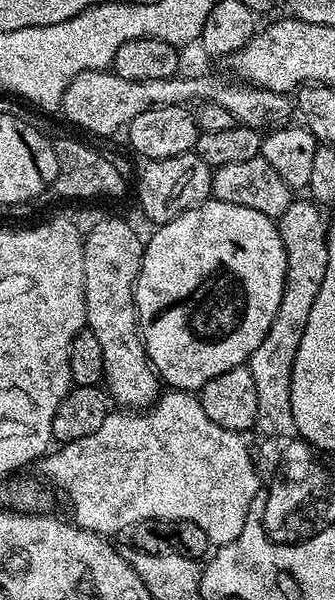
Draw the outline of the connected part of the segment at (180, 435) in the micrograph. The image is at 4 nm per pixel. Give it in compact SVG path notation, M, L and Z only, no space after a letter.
M171 389L138 413L112 410L105 421L101 421L97 433L89 433L89 437L81 441L62 444L55 449L59 451L52 450L44 455L42 478L67 498L71 506L70 518L83 531L112 537L130 523L143 525L148 521L184 519L205 529L208 544L222 545L232 543L241 533L253 501L261 495L259 471L251 460L247 438L244 432L226 431L221 425L211 423L209 417L205 417L198 394Z

